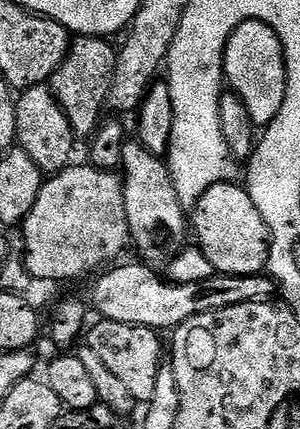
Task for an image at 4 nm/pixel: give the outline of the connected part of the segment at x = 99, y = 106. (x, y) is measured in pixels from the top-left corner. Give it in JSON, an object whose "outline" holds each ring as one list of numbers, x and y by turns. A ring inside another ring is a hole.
{"outline":[[76,36,67,48,67,58,50,79,51,94,67,116,69,127,75,132,76,138,90,138,101,124,99,112,104,112,115,70,117,49,111,43,101,37]]}

